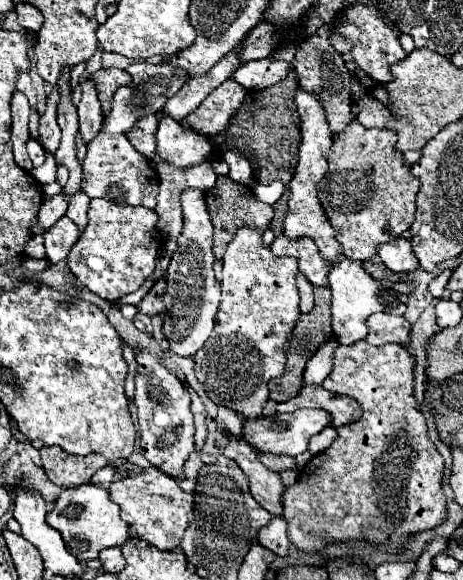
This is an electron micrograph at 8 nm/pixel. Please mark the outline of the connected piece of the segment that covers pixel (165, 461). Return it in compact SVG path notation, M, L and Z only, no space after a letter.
M144 348L136 350L136 362L138 362L138 372L136 372L134 402L138 408L138 424L142 432L142 444L140 444L142 454L162 472L174 478L182 478L184 476L182 466L188 460L188 454L194 452L194 434L196 434L190 410L190 396L182 388L182 382Z

